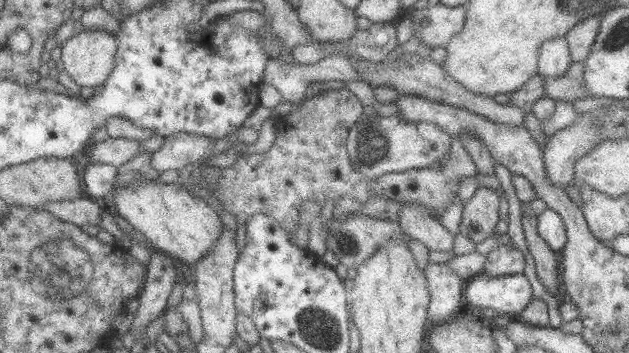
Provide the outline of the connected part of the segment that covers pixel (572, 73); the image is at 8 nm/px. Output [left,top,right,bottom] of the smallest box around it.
[541,62,588,104]

